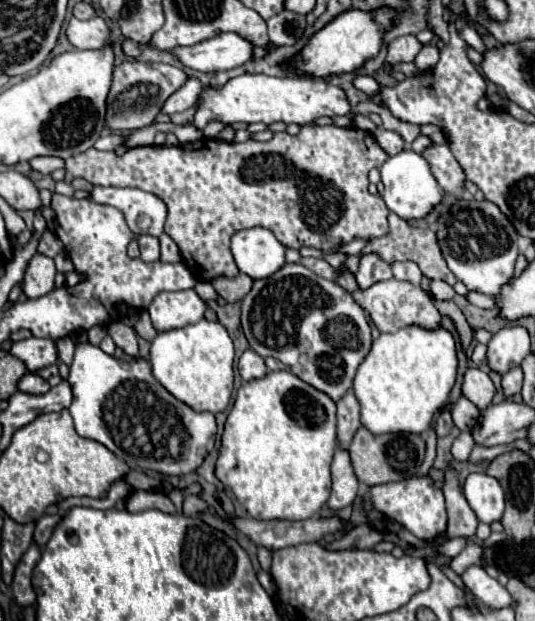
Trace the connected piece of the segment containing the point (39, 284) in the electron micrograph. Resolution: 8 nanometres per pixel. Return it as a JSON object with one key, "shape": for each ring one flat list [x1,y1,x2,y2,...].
{"shape":[[36,253,26,267,22,291,26,293,28,299,42,297,54,289,54,277,56,277,54,261,46,255]]}

